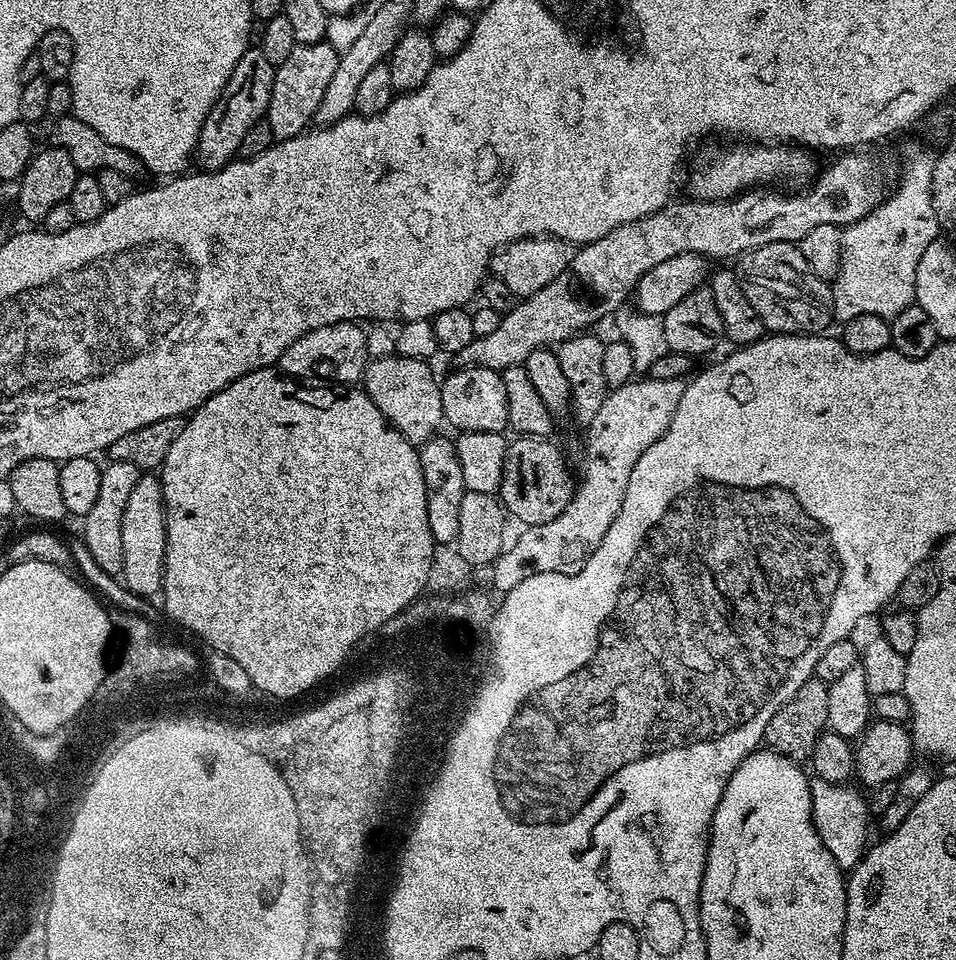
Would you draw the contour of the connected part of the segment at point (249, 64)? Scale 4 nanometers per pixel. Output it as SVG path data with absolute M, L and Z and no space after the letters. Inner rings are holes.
M249 47L242 54L242 58L238 58L238 66L234 66L230 82L226 82L218 102L214 102L210 114L206 114L206 122L202 122L194 153L195 159L200 159L201 169L215 170L232 163L242 146L242 138L246 138L246 130L250 130L250 126L254 126L259 120L265 119L275 73L276 69L270 58L266 58L266 54L262 54L259 47Z

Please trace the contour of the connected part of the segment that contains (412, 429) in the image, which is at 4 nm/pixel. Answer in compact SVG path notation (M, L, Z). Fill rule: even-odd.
M399 354L392 356L380 356L371 361L364 370L362 377L363 391L367 392L368 397L382 410L382 414L395 428L402 433L411 444L422 445L429 440L431 436L437 435L444 424L444 415L442 414L442 394L440 393L441 381L436 380L432 373L432 368L428 360L419 360L418 358L404 357Z

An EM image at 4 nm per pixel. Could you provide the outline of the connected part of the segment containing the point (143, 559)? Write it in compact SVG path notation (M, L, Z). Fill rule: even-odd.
M142 474L130 493L126 511L122 514L122 581L134 595L152 596L161 591L165 550L166 522L160 477L156 474Z

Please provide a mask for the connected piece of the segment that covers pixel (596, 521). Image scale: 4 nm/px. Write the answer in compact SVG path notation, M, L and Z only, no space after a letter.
M633 378L620 388L611 389L608 397L602 402L598 414L587 424L588 437L584 440L584 481L579 481L572 494L572 500L558 518L545 524L533 524L523 529L524 533L516 541L509 543L497 560L493 561L493 589L500 594L509 592L526 578L540 573L560 573L569 576L580 572L585 562L598 550L602 538L606 538L606 530L610 530L610 522L618 518L618 510L622 510L622 502L626 498L626 486L630 486L630 473L638 458L651 444L670 426L670 418L674 418L674 410L678 410L678 402L682 402L685 381L681 378Z

